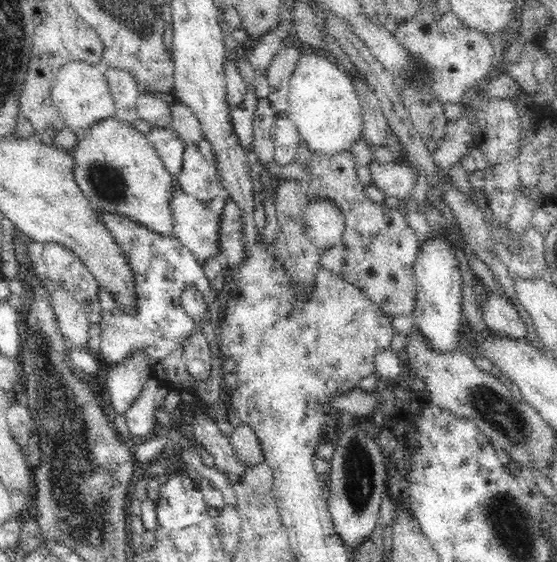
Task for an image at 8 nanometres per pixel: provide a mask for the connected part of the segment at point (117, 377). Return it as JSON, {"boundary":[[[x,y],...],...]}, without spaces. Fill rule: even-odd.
{"boundary":[[[134,357],[110,368],[107,373],[106,392],[110,398],[110,411],[125,414],[140,396],[145,382],[154,373],[144,359]]]}

